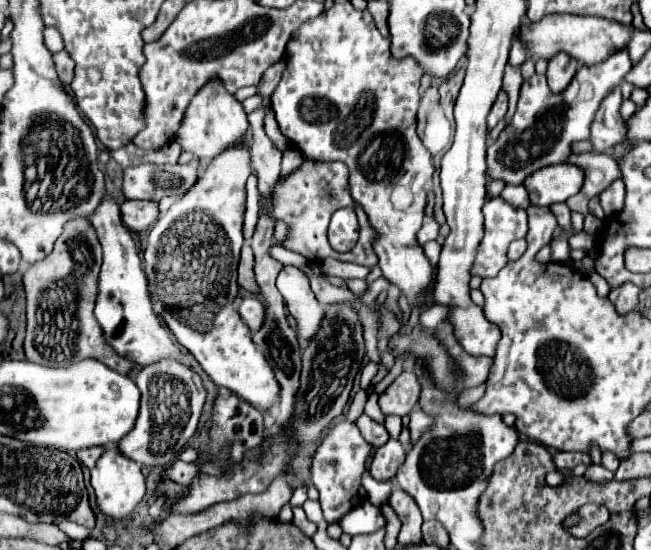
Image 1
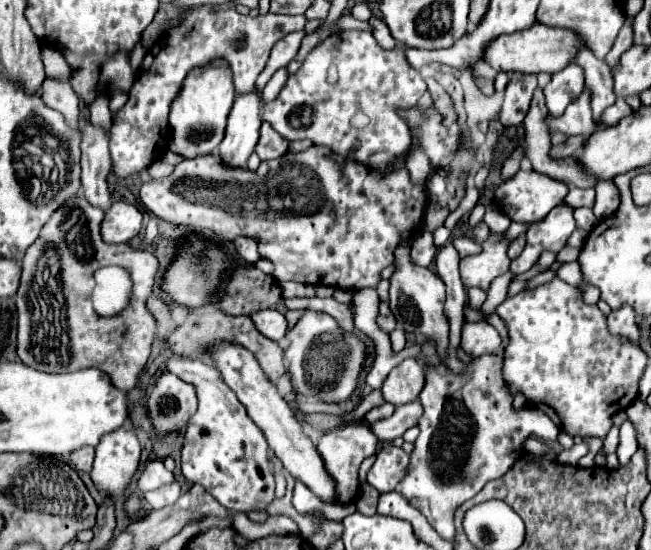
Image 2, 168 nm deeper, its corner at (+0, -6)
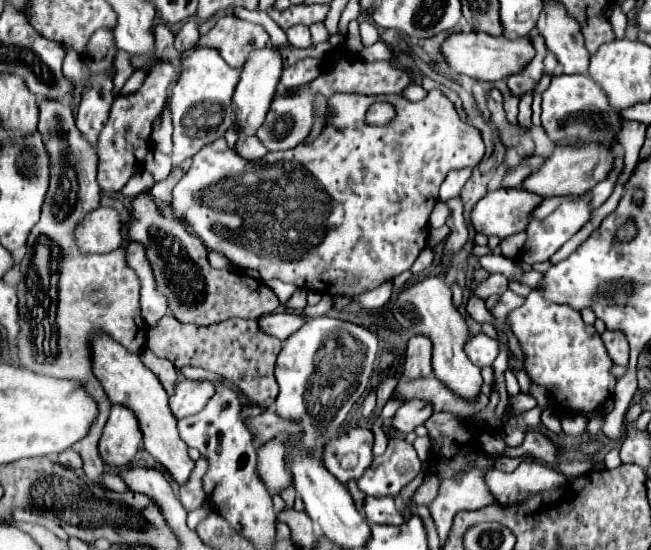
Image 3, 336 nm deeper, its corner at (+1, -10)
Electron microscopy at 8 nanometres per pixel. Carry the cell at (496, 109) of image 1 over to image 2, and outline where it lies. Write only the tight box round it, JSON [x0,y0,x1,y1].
[498,73,536,127]

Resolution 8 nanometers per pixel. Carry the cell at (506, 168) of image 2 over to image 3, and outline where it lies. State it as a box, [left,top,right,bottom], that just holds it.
[519,91,533,127]

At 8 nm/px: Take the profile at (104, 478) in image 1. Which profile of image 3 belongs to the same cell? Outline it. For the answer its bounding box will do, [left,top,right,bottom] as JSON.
[99,405,143,469]

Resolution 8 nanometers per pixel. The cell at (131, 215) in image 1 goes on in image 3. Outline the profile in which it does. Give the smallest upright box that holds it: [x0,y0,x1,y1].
[73,207,121,255]

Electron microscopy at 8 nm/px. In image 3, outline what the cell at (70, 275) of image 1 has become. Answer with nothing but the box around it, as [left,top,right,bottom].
[17,101,147,485]

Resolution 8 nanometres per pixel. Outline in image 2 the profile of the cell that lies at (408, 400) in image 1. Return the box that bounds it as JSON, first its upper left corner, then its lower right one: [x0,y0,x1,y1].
[382,359,424,407]

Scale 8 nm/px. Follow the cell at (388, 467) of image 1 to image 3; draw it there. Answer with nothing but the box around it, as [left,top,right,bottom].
[357,437,421,497]

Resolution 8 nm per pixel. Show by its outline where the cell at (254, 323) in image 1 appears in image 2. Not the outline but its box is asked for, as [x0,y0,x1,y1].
[250,309,288,341]

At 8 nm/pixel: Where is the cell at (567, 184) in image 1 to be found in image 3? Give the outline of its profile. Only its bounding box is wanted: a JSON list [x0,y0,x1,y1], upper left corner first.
[471,187,541,239]

